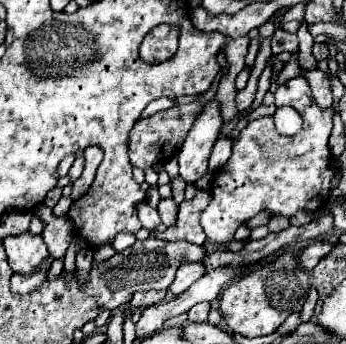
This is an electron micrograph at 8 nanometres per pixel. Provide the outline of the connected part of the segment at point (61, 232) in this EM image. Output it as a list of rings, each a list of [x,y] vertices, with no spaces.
[[[56,187],[52,189],[52,193],[48,193],[46,201],[34,209],[34,215],[38,215],[46,223],[42,237],[54,259],[60,259],[66,253],[70,241],[76,237],[76,227],[72,225],[72,221],[68,217],[54,217],[52,213],[52,205],[56,205],[60,197],[62,197],[62,189]]]

